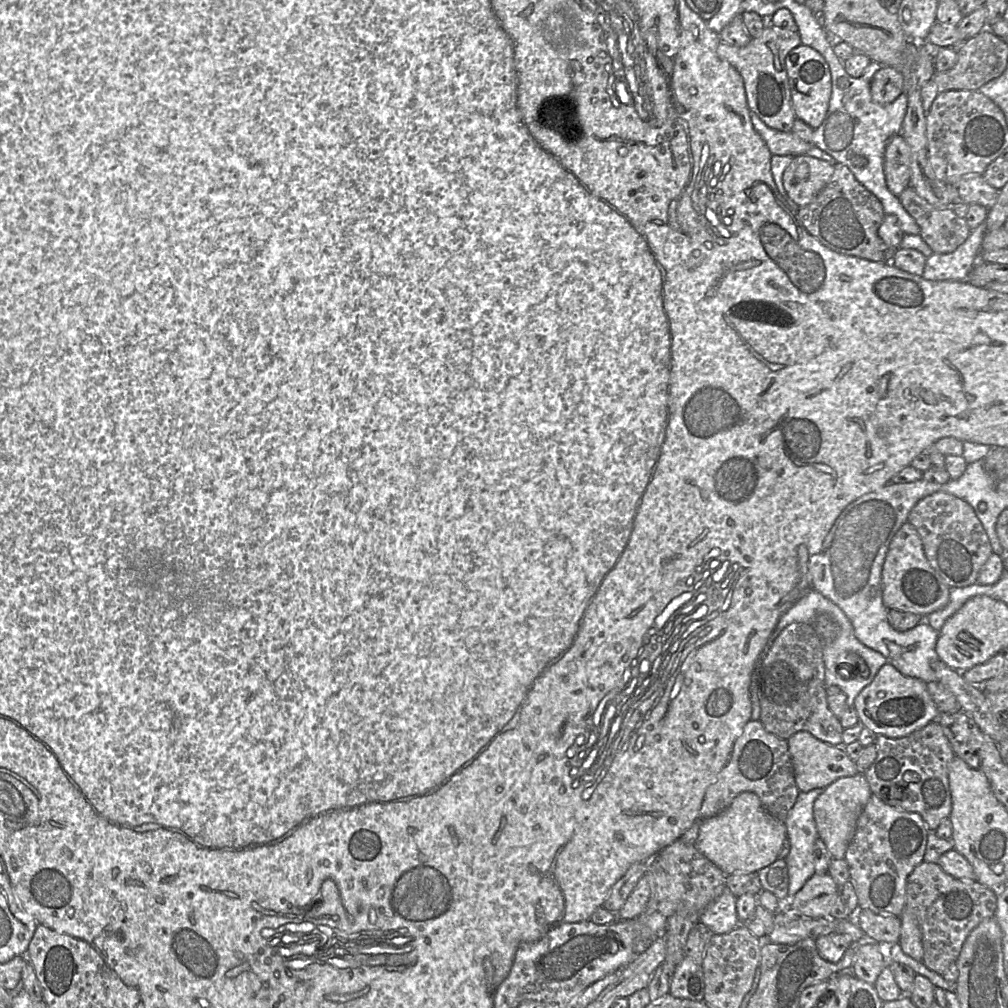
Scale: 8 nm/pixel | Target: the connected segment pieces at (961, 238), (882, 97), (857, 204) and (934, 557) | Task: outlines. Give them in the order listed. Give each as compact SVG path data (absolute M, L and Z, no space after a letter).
M911 187L897 197L918 225L920 237L934 253L951 253L968 238L971 230L964 218L955 215L952 207L937 208Z
M882 66L870 82L872 100L880 105L893 102L903 93L903 84L903 76L896 69Z
M837 162L827 185L812 202L798 207L797 215L806 231L833 251L891 264L896 249L878 235L878 229L886 215L882 203L856 180L847 166Z
M935 492L914 505L907 521L920 536L931 567L946 585L952 588L976 583L981 567L992 553L992 547L987 533L967 502L946 492Z

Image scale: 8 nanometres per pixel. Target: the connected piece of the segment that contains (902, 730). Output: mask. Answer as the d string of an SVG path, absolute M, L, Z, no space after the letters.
M889 663L884 664L873 681L854 700L854 708L857 711L860 722L876 735L884 735L889 738L902 738L923 728L928 723L936 720L939 715L939 711L927 690L926 684L918 678L903 675Z

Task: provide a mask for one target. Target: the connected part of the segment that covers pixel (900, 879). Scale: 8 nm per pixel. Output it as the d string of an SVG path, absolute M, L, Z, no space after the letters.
M876 794L871 795L859 815L856 832L844 858L859 909L900 917L906 903L907 879L923 862L929 832L919 813L900 810L885 804Z

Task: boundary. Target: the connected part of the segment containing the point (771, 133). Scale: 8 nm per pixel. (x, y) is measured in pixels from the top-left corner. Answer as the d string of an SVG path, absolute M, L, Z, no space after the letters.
M750 110L752 125L764 140L772 155L805 155L811 147L816 147L812 142L800 139L793 132L783 132L767 126L754 112Z

